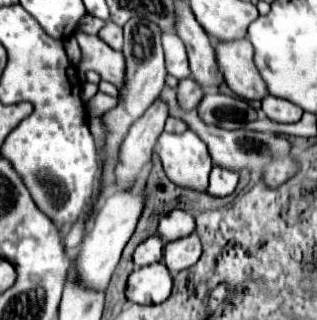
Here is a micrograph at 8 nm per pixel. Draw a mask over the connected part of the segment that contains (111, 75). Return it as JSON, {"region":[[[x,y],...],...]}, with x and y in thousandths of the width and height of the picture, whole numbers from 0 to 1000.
{"region":[[[237,103],[249,147],[262,159],[262,184],[249,197],[249,222],[306,222],[319,247],[356,259],[369,278],[394,272],[394,178],[382,159],[350,153],[306,109]]]}

